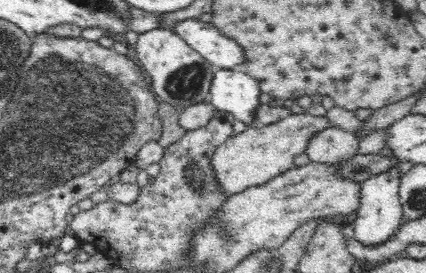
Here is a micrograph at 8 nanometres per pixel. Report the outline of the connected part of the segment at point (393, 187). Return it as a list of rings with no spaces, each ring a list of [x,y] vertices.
[[[385,171],[369,178],[361,184],[361,205],[355,213],[353,221],[355,240],[366,247],[379,247],[379,244],[387,243],[393,239],[399,226],[404,222],[404,211],[400,200],[400,184],[396,172]]]

